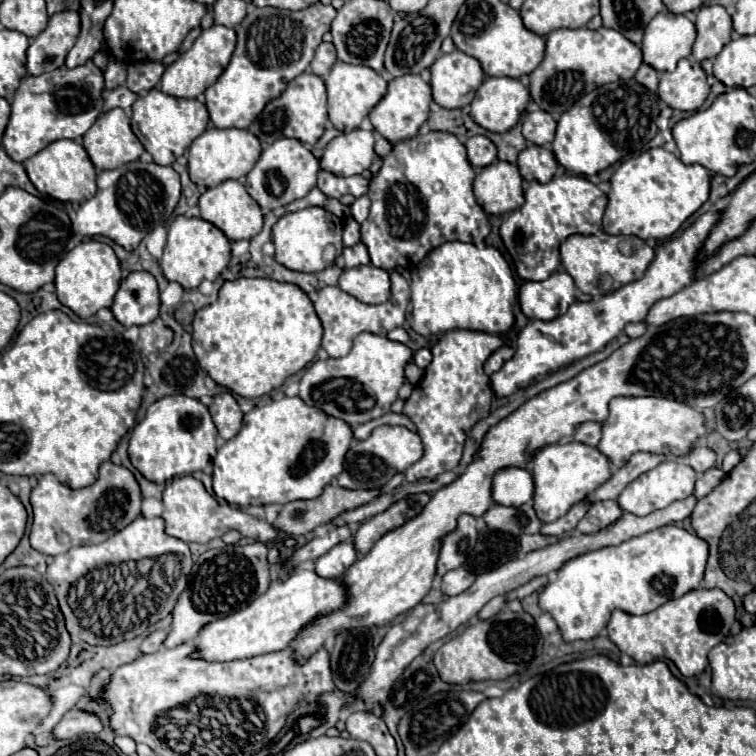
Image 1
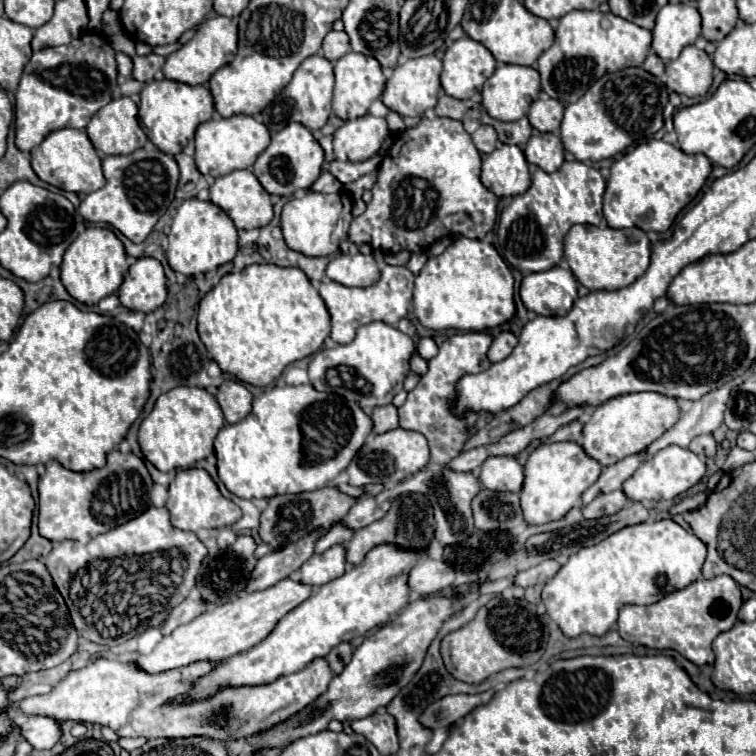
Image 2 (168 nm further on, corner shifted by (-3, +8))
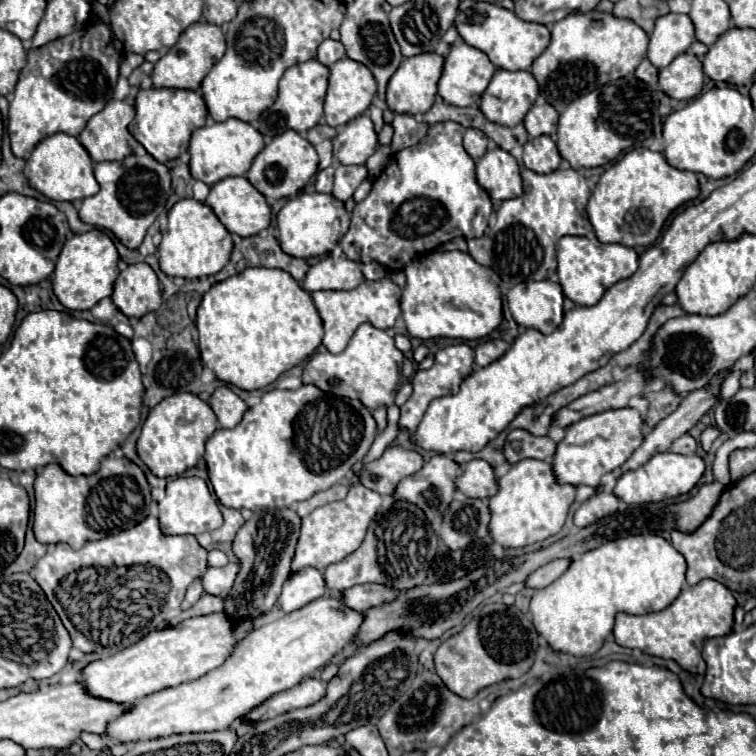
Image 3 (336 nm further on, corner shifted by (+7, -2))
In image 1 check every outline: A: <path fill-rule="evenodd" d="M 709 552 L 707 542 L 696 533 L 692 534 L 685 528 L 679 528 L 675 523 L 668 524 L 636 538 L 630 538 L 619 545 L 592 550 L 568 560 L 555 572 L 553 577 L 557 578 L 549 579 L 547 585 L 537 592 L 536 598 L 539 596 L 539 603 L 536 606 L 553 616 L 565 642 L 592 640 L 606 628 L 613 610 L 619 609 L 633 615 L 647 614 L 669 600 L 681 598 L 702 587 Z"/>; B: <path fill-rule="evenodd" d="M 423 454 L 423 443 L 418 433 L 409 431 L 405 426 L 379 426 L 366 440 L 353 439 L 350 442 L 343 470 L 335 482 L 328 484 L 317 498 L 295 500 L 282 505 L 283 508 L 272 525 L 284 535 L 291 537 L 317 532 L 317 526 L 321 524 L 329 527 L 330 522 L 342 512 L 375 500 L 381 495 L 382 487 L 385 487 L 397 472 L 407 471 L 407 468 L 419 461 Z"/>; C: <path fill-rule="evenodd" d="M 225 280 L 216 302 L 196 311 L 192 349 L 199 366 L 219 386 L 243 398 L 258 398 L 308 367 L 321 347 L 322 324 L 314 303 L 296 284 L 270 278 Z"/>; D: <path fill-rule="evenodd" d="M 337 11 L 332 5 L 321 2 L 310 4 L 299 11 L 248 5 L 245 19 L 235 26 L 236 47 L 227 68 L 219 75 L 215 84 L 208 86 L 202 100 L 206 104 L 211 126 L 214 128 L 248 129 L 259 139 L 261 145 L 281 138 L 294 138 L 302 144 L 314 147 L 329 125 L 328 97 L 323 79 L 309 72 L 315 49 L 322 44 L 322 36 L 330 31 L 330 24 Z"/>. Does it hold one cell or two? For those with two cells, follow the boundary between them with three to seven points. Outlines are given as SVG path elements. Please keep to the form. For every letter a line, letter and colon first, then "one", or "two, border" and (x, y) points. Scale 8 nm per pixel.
A: one
B: two, border (334, 483), (349, 489), (374, 487), (381, 489)
C: one
D: two, border (308, 70), (299, 73), (283, 91), (271, 99), (256, 115), (248, 128)

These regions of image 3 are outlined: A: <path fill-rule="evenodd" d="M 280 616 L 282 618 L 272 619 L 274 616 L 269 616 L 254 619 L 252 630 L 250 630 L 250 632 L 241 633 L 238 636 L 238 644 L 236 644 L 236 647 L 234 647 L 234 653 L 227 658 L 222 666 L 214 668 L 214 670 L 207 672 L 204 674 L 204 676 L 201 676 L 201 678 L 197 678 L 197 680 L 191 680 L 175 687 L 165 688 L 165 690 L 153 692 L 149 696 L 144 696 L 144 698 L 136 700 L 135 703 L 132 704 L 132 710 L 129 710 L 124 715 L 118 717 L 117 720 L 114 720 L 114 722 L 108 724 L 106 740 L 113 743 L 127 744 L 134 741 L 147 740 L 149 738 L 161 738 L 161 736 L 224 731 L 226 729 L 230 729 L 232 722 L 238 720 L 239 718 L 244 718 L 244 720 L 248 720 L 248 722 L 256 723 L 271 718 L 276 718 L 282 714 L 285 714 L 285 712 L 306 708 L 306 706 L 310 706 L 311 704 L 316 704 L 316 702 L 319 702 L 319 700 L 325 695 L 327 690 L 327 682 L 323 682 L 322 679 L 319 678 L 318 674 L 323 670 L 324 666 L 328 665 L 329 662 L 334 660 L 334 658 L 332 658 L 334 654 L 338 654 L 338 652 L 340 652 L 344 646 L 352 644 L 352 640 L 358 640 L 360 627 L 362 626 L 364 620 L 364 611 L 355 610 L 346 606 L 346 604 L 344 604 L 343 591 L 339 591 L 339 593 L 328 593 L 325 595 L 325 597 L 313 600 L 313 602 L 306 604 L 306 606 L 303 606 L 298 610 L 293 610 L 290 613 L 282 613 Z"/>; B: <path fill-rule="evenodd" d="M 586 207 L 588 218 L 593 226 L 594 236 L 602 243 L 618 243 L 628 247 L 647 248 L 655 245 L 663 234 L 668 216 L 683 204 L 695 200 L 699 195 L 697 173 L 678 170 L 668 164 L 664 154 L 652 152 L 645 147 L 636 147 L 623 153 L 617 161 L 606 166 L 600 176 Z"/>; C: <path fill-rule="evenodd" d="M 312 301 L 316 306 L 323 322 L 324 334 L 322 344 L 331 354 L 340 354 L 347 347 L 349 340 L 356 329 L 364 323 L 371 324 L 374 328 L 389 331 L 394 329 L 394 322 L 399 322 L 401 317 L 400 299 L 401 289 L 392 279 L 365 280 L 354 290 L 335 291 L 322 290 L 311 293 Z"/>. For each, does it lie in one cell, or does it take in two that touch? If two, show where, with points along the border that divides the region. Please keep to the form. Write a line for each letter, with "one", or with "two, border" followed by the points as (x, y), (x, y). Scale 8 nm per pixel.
A: two, border (317, 676), (304, 677), (298, 683), (270, 695), (264, 701), (252, 707), (243, 717)
B: one
C: one

